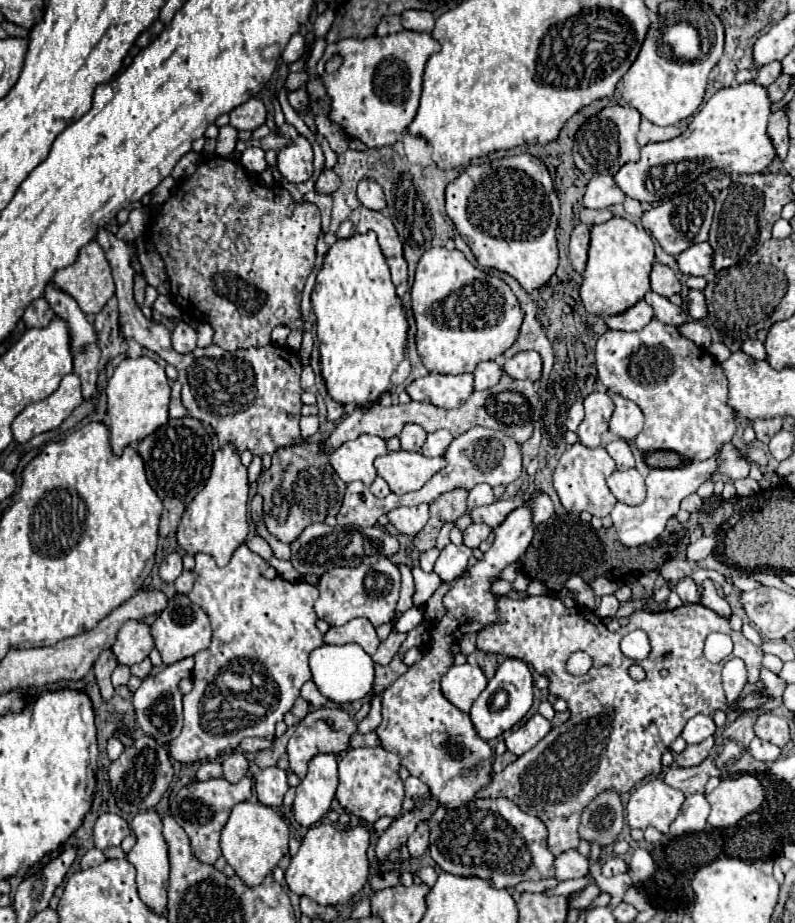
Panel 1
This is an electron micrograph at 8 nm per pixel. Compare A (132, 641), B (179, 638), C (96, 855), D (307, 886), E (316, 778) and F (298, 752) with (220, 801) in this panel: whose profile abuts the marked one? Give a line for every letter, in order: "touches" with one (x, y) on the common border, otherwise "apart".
A: apart
B: apart
C: apart
D: apart
E: apart
F: apart

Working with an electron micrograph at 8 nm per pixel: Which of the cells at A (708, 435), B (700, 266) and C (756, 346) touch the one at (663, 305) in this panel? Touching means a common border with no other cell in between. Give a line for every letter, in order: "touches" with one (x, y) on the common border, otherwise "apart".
A: touches (666, 323)
B: apart
C: apart

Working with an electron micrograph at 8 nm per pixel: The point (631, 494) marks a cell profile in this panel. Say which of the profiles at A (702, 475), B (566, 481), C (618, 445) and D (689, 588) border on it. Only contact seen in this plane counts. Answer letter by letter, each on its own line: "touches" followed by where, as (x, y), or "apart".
A: touches (641, 502)
B: touches (608, 487)
C: touches (625, 470)
D: apart

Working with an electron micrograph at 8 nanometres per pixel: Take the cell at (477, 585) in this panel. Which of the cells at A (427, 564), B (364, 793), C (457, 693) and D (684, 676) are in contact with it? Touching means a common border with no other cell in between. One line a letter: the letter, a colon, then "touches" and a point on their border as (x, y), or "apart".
A: apart
B: touches (392, 752)
C: touches (446, 696)
D: touches (499, 615)

